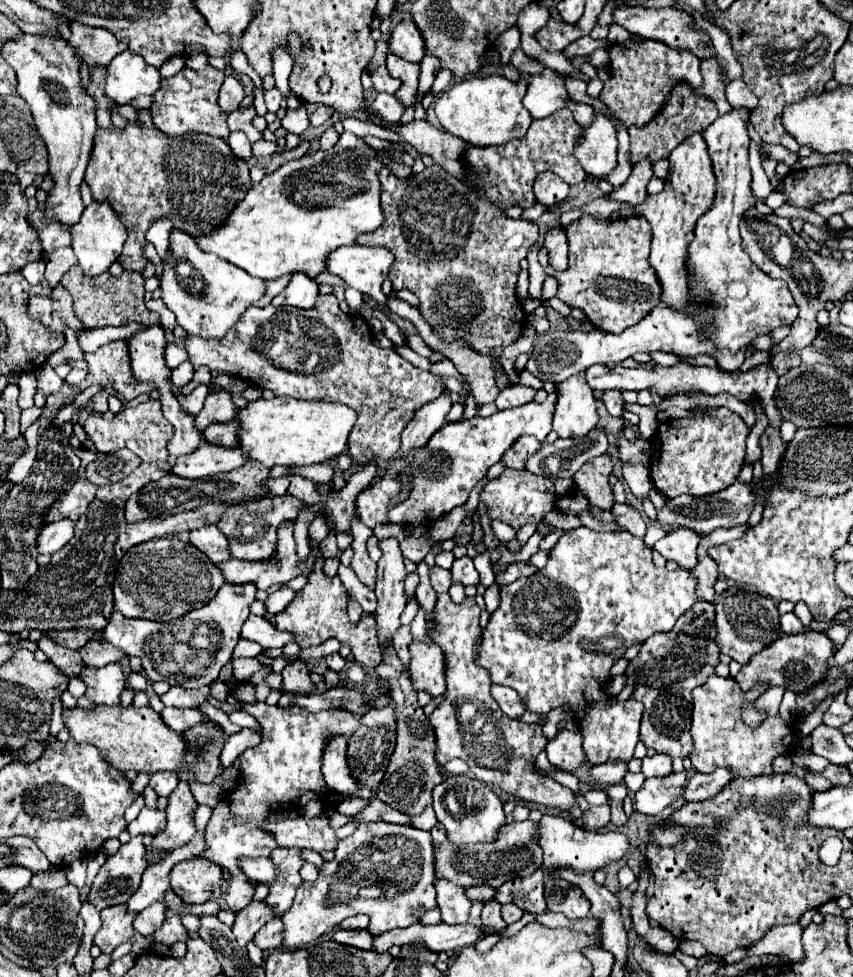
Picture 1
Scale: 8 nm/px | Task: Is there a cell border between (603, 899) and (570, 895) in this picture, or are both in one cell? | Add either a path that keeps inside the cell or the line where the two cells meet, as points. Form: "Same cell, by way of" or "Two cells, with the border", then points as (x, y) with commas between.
Two cells, with the border (552, 876), (563, 878), (579, 886), (580, 890), (584, 892), (591, 902), (590, 914)

